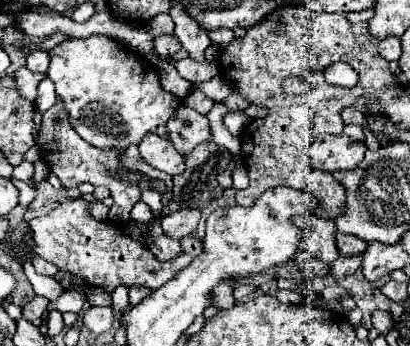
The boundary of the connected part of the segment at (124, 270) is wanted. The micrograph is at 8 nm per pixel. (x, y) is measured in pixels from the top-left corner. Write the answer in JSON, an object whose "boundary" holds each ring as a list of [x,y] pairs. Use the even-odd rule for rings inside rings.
{"boundary":[[[82,197],[56,205],[50,213],[34,217],[28,225],[36,241],[34,251],[40,257],[54,263],[62,271],[82,277],[84,283],[88,283],[90,287],[102,287],[108,293],[112,293],[118,285],[144,285],[148,289],[158,289],[160,285],[170,281],[180,269],[190,265],[190,261],[198,257],[204,249],[202,239],[186,235],[180,239],[182,253],[178,257],[170,261],[158,261],[148,247],[144,247],[138,239],[134,239],[122,229],[122,223],[92,219],[88,211],[82,209]]]}

